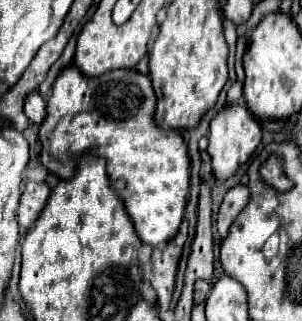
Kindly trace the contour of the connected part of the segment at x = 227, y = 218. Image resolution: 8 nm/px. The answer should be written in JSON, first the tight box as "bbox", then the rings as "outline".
{"bbox":[217,185,249,239],"outline":[[[235,185],[225,193],[225,199],[221,203],[221,211],[219,211],[219,219],[217,219],[217,229],[221,239],[227,237],[231,223],[235,221],[235,217],[243,211],[243,207],[249,201],[249,187],[247,185]]]}

